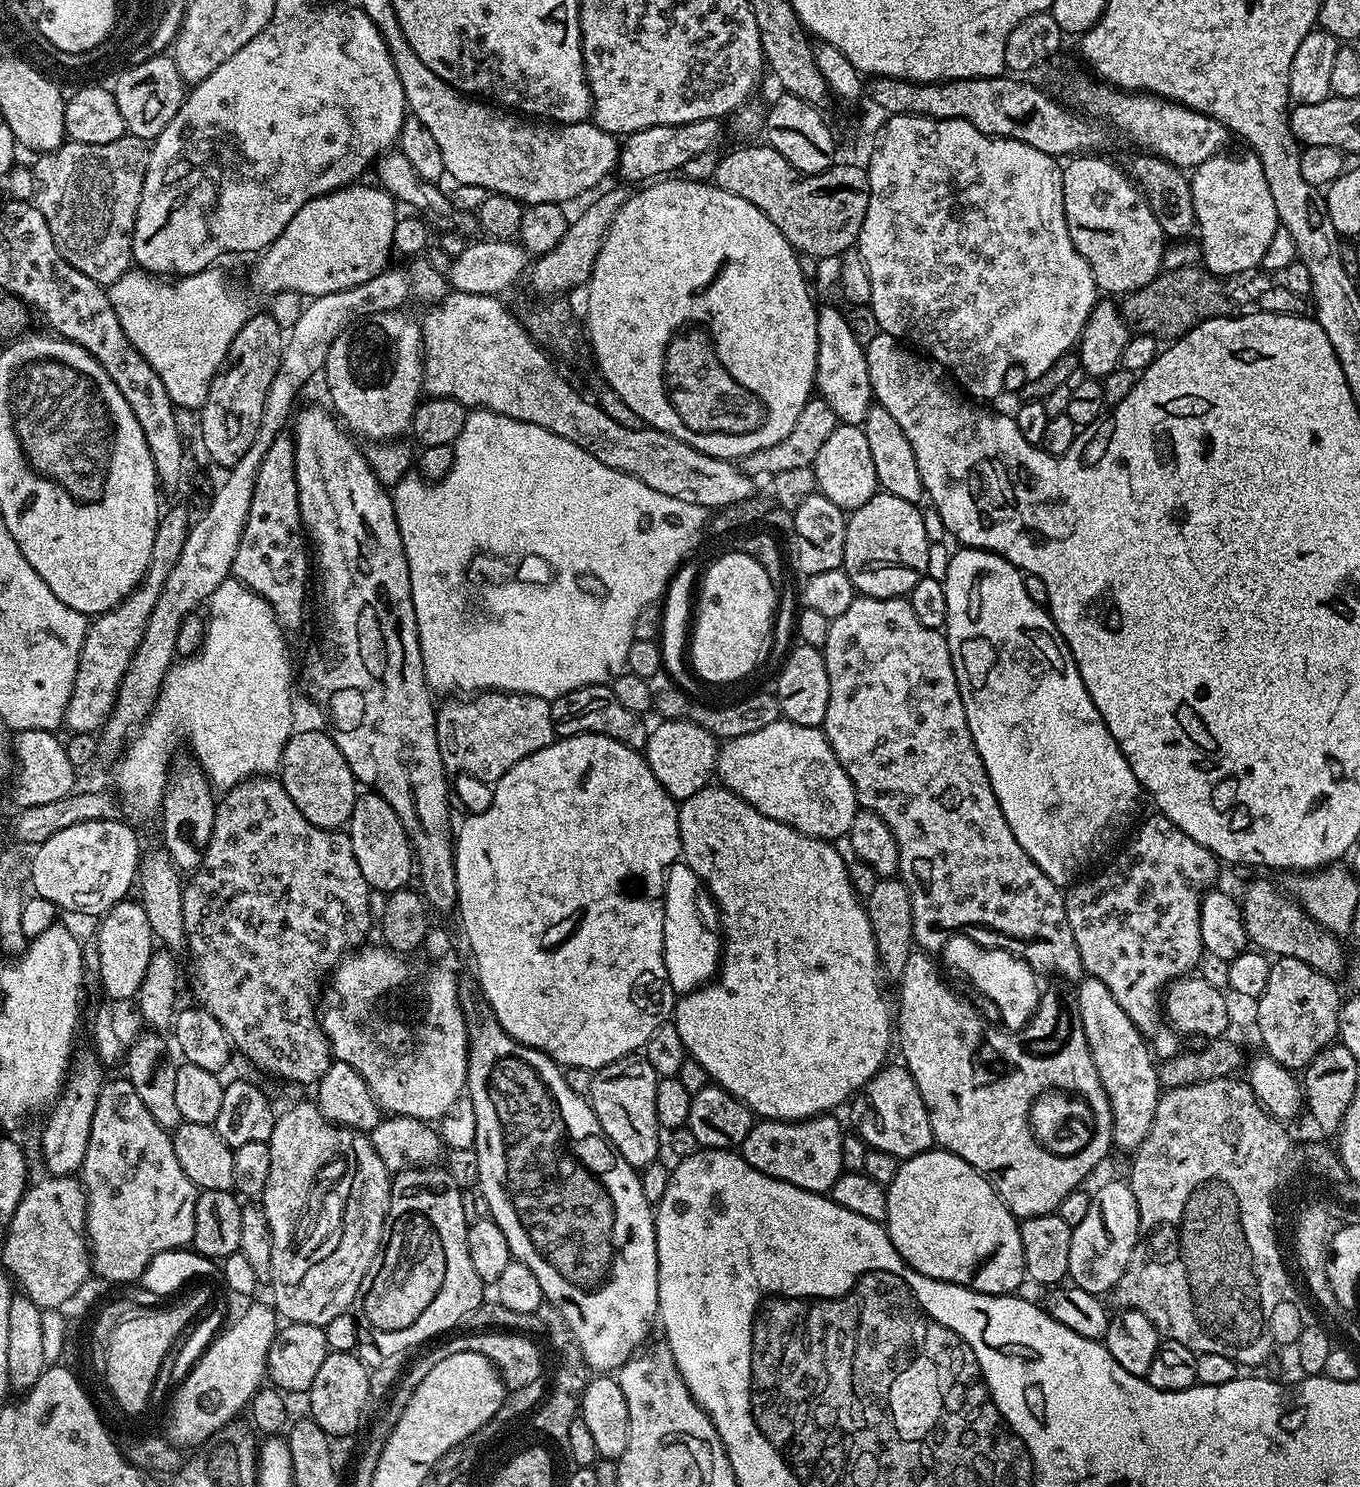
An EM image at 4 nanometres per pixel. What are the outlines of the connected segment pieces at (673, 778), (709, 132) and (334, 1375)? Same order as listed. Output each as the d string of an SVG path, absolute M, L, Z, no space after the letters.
M660 720L657 728L648 733L648 741L642 749L642 755L648 761L654 778L662 782L666 794L679 802L698 794L698 790L709 787L716 771L716 753L718 740L693 720Z
M699 120L689 124L659 124L627 133L620 149L618 176L620 172L625 185L636 186L641 182L652 182L679 173L690 158L698 158L698 154L711 152L717 147L715 144L720 140L720 126L720 120Z
M329 1352L326 1362L318 1370L314 1382L308 1387L306 1399L310 1419L318 1422L322 1430L330 1438L348 1436L360 1424L364 1416L364 1407L368 1404L368 1372L369 1365L359 1355L350 1352Z

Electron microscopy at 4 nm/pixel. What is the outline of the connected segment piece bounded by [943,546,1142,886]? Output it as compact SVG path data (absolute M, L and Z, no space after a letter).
M960 546L951 553L949 565L946 566L944 589L946 590L946 622L944 628L948 638L948 649L954 666L954 674L958 682L958 690L962 694L962 706L966 706L966 722L970 734L974 738L974 746L982 758L982 766L990 778L990 786L998 798L998 806L1010 826L1014 830L1014 838L1030 854L1033 862L1058 886L1068 886L1081 875L1080 871L1095 856L1100 856L1104 848L1115 842L1116 836L1129 831L1128 823L1132 815L1140 808L1142 789L1138 778L1134 778L1134 770L1130 770L1130 762L1126 762L1124 751L1114 742L1110 730L1106 730L1106 722L1102 722L1102 714L1094 706L1082 678L1078 674L1078 666L1068 649L1068 643L1062 638L1052 621L1051 615L1041 605L1035 604L1026 594L1024 576L1021 569L1014 567L1009 560L1003 560L992 552L982 548Z

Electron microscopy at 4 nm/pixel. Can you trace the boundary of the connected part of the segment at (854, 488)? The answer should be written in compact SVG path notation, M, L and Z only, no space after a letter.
M837 423L834 434L826 438L822 450L818 450L814 469L816 487L819 495L830 498L834 506L845 510L861 508L878 491L874 474L874 457L870 455L870 446L866 443L863 427L855 424Z

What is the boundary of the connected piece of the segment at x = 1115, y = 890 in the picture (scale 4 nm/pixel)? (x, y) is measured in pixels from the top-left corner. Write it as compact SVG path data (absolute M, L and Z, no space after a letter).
M1152 814L1152 817L1136 833L1134 832L1131 833L1131 836L1133 835L1132 841L1117 854L1116 861L1109 868L1102 869L1097 876L1092 876L1089 880L1081 879L1079 882L1073 883L1063 893L1064 909L1066 910L1066 918L1070 922L1070 930L1074 934L1074 942L1078 946L1078 954L1082 958L1084 972L1089 976L1098 978L1098 982L1102 982L1106 986L1106 990L1110 990L1110 994L1114 994L1118 1006L1122 1006L1122 1010L1126 1010L1126 1018L1130 1018L1130 1022L1134 1022L1136 1029L1148 1041L1148 1047L1152 1049L1153 1057L1167 1058L1176 1056L1182 1051L1182 1044L1180 1044L1182 1036L1168 1023L1162 1011L1162 993L1173 980L1179 980L1189 975L1197 967L1200 960L1202 953L1200 942L1200 897L1205 890L1211 889L1215 885L1212 883L1216 880L1218 861L1214 853L1206 850L1198 842L1194 842L1194 838L1190 838L1190 834L1178 830L1178 826L1174 826L1174 822L1170 822L1165 816Z

